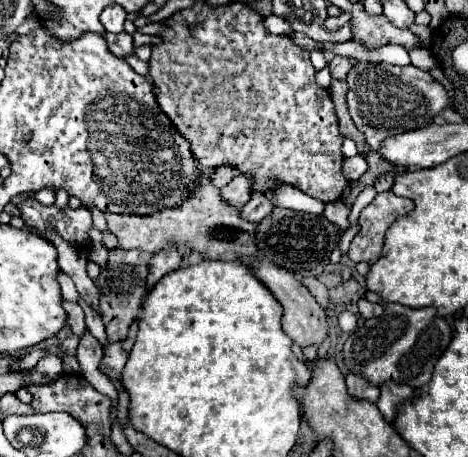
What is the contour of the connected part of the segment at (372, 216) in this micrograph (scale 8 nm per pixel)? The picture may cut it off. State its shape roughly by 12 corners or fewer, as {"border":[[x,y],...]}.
{"border":[[391,190],[377,194],[359,216],[361,230],[347,256],[379,260],[387,228],[415,204]]}

